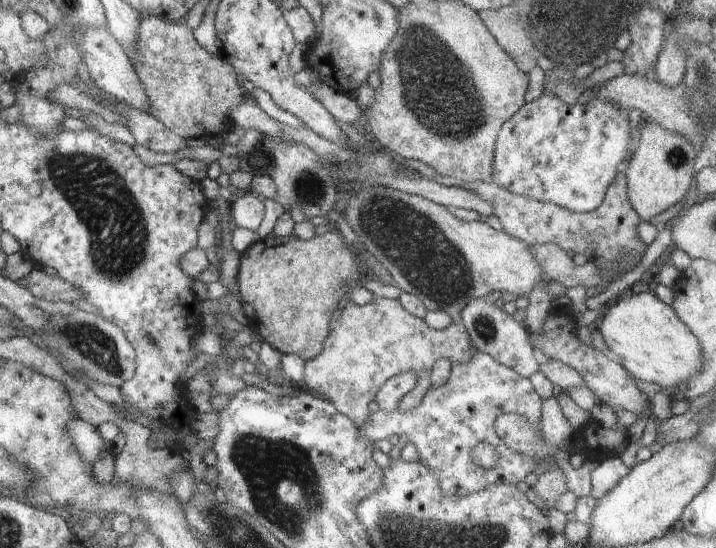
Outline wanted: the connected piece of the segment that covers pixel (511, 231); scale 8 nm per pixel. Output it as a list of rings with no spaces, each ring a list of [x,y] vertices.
[[[623,168],[617,172],[615,179],[608,185],[602,204],[593,211],[587,213],[575,213],[568,209],[559,207],[558,205],[549,202],[540,202],[533,198],[518,196],[504,190],[494,182],[485,183],[478,179],[464,182],[461,186],[463,189],[470,189],[476,194],[479,194],[484,200],[491,202],[494,207],[494,215],[504,225],[505,232],[512,237],[520,239],[527,245],[556,243],[562,248],[574,254],[579,252],[588,258],[592,264],[596,264],[596,268],[609,267],[612,261],[615,261],[624,253],[632,253],[635,256],[635,261],[642,258],[647,246],[638,237],[637,226],[641,222],[640,215],[634,210],[629,194],[627,191],[627,180]]]

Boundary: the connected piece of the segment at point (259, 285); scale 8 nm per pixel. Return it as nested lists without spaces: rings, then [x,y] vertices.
[[[338,230],[309,240],[294,234],[260,239],[240,255],[237,288],[252,331],[282,354],[296,353],[305,361],[318,356],[329,336],[330,321],[341,309],[346,284],[358,285],[370,275]]]

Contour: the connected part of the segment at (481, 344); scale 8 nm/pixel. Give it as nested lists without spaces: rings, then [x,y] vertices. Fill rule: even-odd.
[[[486,297],[472,299],[459,314],[478,351],[490,355],[497,363],[503,364],[527,379],[539,371],[535,351],[530,344],[528,330],[514,316],[510,316],[501,304],[490,303]]]

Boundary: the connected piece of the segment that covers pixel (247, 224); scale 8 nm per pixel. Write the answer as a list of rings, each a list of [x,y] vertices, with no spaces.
[[[250,189],[235,193],[229,200],[232,226],[242,227],[256,232],[264,218],[262,198]]]

